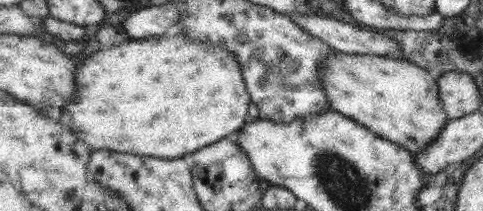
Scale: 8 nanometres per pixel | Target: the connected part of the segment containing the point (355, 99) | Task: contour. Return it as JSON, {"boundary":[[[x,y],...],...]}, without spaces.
{"boundary":[[[336,53],[323,64],[321,84],[331,110],[412,153],[425,152],[448,122],[435,78],[427,69],[403,58]]]}

